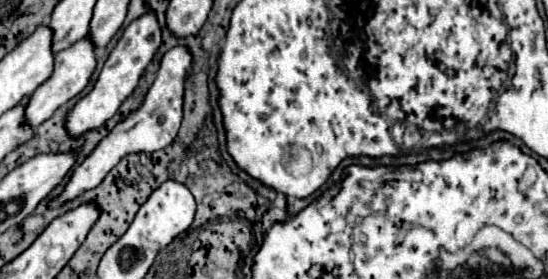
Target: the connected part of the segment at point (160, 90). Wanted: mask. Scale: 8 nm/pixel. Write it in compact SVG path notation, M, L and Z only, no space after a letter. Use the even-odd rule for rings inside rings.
M173 47L171 51L167 51L161 59L161 67L155 75L153 85L149 87L143 105L135 111L131 111L123 121L119 121L107 137L103 137L97 147L91 151L91 155L87 155L83 159L81 165L77 165L67 181L67 185L63 187L63 193L59 193L57 197L49 199L47 205L51 209L61 207L67 201L73 201L75 197L79 197L81 193L95 189L103 177L129 153L149 153L149 151L159 151L163 147L167 147L179 131L181 125L181 117L183 117L183 81L187 77L191 69L191 53L187 51L187 47Z

